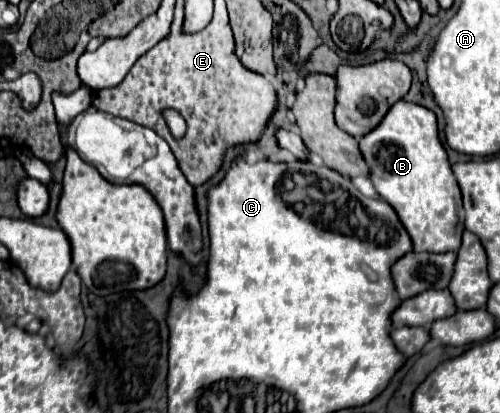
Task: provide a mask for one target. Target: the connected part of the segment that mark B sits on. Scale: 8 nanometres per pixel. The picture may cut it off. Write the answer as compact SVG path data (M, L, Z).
M398 100L370 134L358 138L358 148L370 168L368 178L374 190L402 220L412 240L412 252L456 250L464 230L458 218L462 198L456 178L450 172L446 148L438 138L434 112Z

